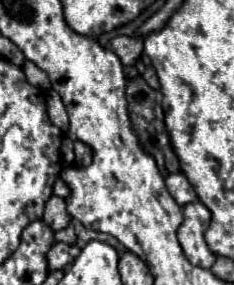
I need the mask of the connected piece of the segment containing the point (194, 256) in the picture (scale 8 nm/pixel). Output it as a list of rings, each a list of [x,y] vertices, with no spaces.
[[[192,201],[190,205],[182,207],[182,215],[184,221],[178,227],[178,241],[188,261],[196,267],[210,269],[210,265],[216,261],[216,255],[204,241],[204,231],[210,225],[210,211],[200,201]]]

